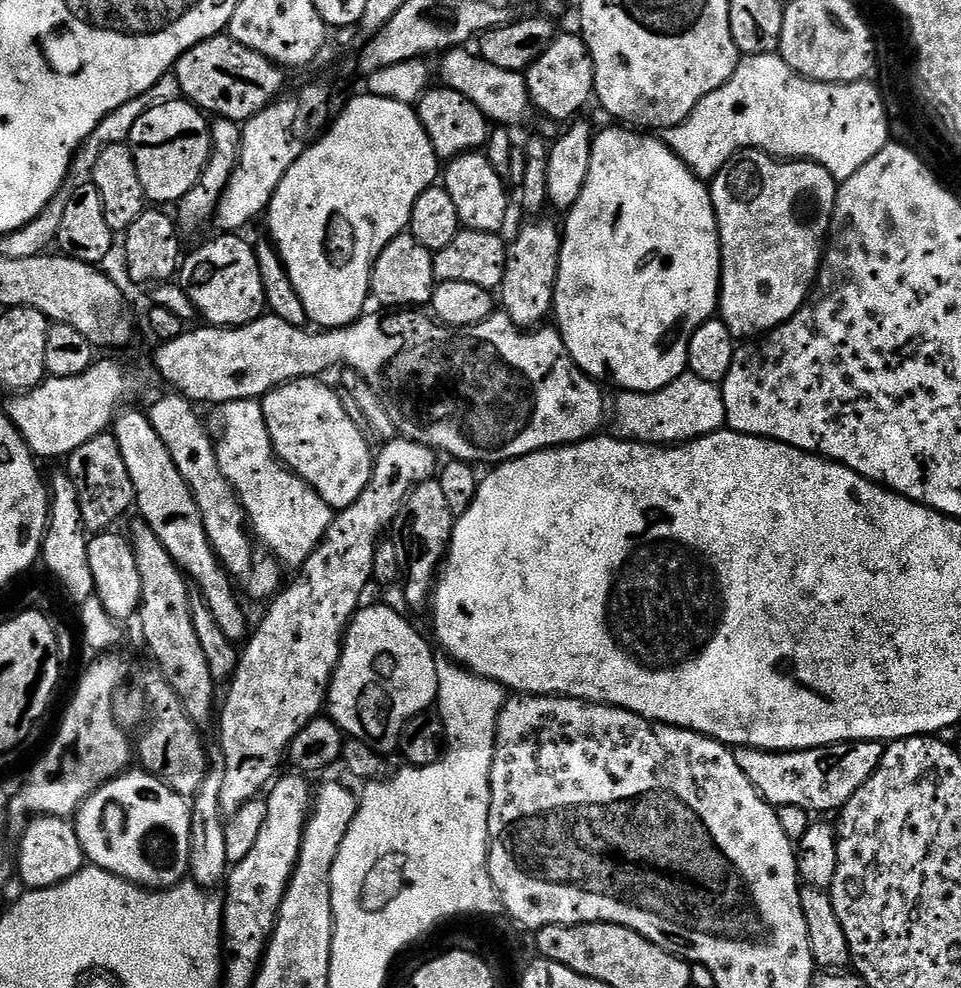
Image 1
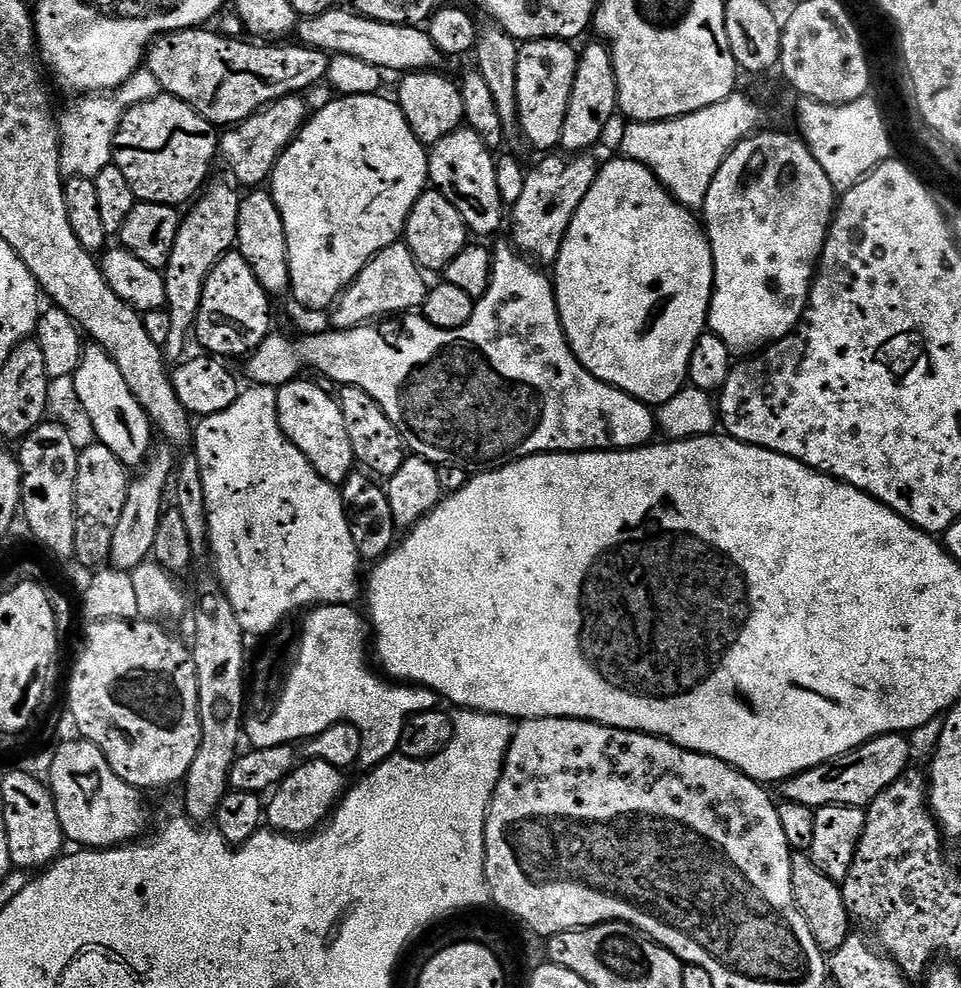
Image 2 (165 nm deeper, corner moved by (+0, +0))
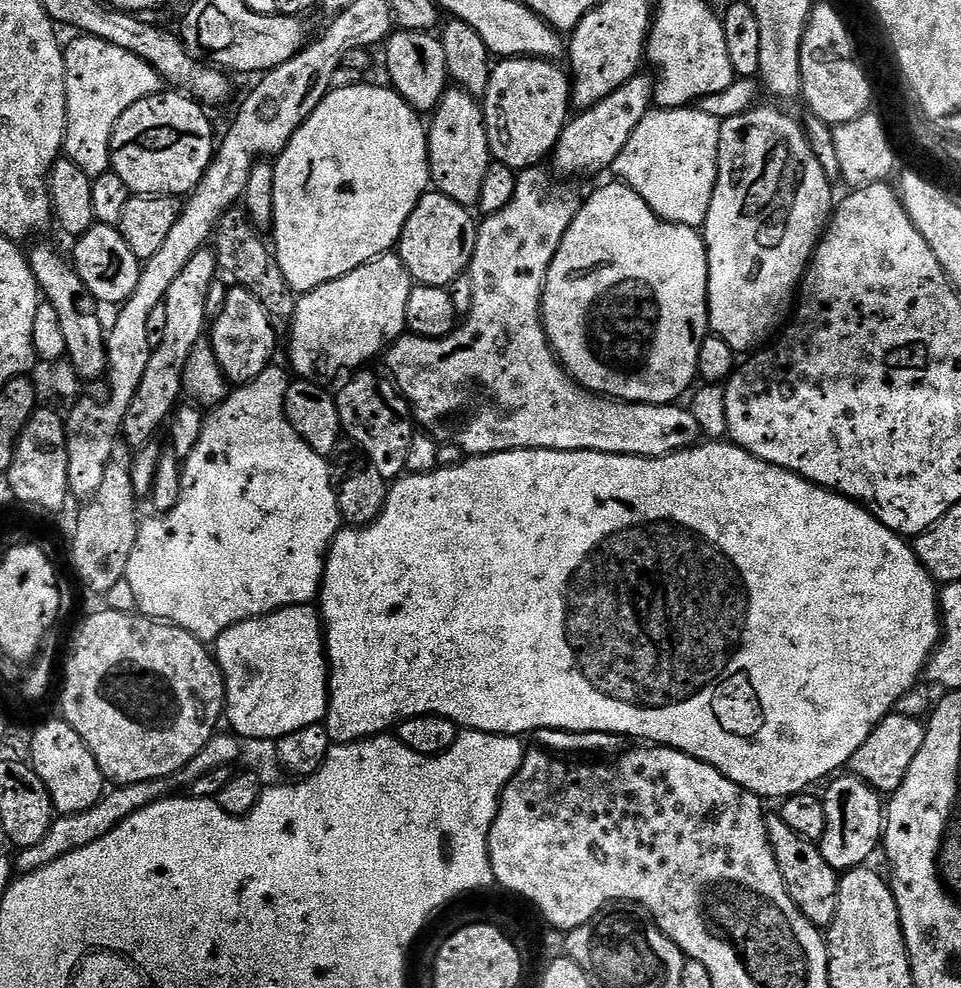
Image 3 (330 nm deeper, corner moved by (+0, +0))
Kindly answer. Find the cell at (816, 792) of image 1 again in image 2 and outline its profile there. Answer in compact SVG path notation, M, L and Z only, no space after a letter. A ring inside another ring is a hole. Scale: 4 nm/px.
M889 734L859 744L853 752L835 756L833 760L827 760L824 764L783 781L783 799L793 800L813 810L831 804L849 804L855 808L867 809L874 798L882 794L882 790L886 790L902 773L909 771L908 755L912 748L908 745L908 740L909 737L904 734Z

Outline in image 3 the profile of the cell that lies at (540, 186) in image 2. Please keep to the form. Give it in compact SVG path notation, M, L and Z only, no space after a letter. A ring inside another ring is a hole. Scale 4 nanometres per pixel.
M644 75L631 76L626 83L618 86L618 90L614 90L614 94L602 98L602 102L598 102L593 108L577 111L569 119L556 144L556 151L550 157L550 164L553 164L551 167L561 177L592 176L595 172L607 173L611 169L618 154L622 154L622 146L630 142L630 134L638 130L638 122L642 122L642 118L646 118L653 107L654 80L651 75Z

